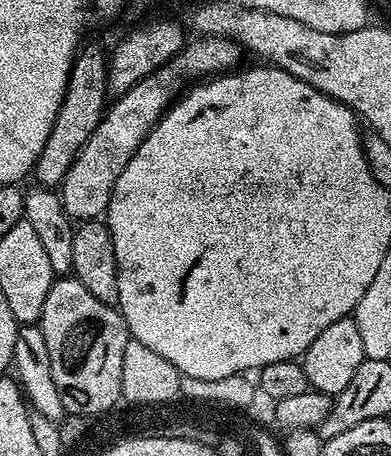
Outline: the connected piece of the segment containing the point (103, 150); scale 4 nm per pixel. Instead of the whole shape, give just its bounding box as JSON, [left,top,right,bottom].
[63,35,241,221]

